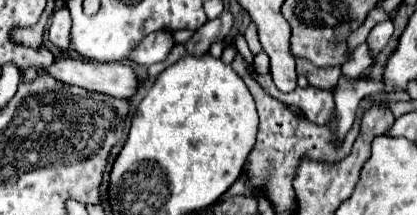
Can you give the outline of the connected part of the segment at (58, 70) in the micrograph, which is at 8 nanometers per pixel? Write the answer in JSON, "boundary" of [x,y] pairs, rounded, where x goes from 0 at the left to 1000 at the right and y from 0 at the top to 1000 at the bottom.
{"boundary":[[[146,274],[118,312],[118,340],[151,386],[237,423],[281,460],[314,460],[333,414],[333,358],[324,321],[295,293]]]}

